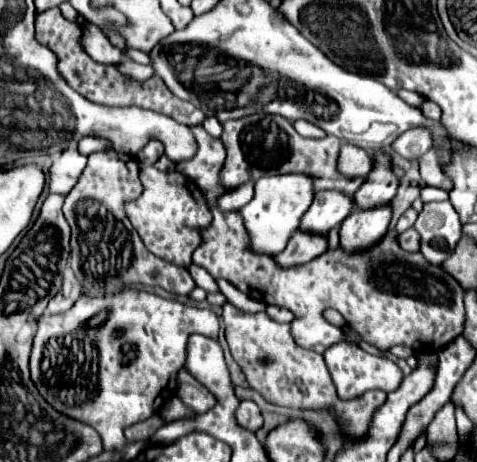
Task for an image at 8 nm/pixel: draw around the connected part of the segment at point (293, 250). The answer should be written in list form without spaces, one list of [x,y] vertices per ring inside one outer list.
[[[294,231],[294,235],[290,237],[290,243],[286,245],[286,249],[282,253],[276,255],[278,263],[282,263],[284,267],[290,265],[302,265],[308,263],[312,259],[316,259],[318,255],[322,255],[328,249],[328,239],[326,235],[320,233],[310,233],[310,231]]]

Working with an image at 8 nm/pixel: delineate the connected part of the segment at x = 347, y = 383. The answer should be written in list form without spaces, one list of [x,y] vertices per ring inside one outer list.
[[[338,343],[332,345],[326,353],[324,353],[326,365],[332,373],[334,385],[336,387],[337,395],[342,400],[349,400],[362,395],[370,389],[382,389],[382,391],[396,391],[404,379],[400,367],[390,361],[388,357],[376,357],[370,355],[366,351],[362,351],[360,347],[352,345],[352,343]]]

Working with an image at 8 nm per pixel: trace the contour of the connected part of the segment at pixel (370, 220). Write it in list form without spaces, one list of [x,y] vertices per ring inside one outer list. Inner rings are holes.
[[[382,205],[374,209],[354,209],[350,217],[340,227],[340,245],[346,251],[358,251],[360,247],[370,247],[374,239],[382,239],[388,231],[392,219],[392,207]]]

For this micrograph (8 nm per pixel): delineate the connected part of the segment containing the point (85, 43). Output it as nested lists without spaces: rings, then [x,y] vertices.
[[[90,23],[82,25],[80,43],[82,43],[82,49],[96,63],[102,63],[102,65],[120,65],[122,61],[126,61],[126,57],[116,47],[110,47],[110,41],[106,39],[106,35],[102,35],[102,31],[98,31],[98,27],[94,27]]]

